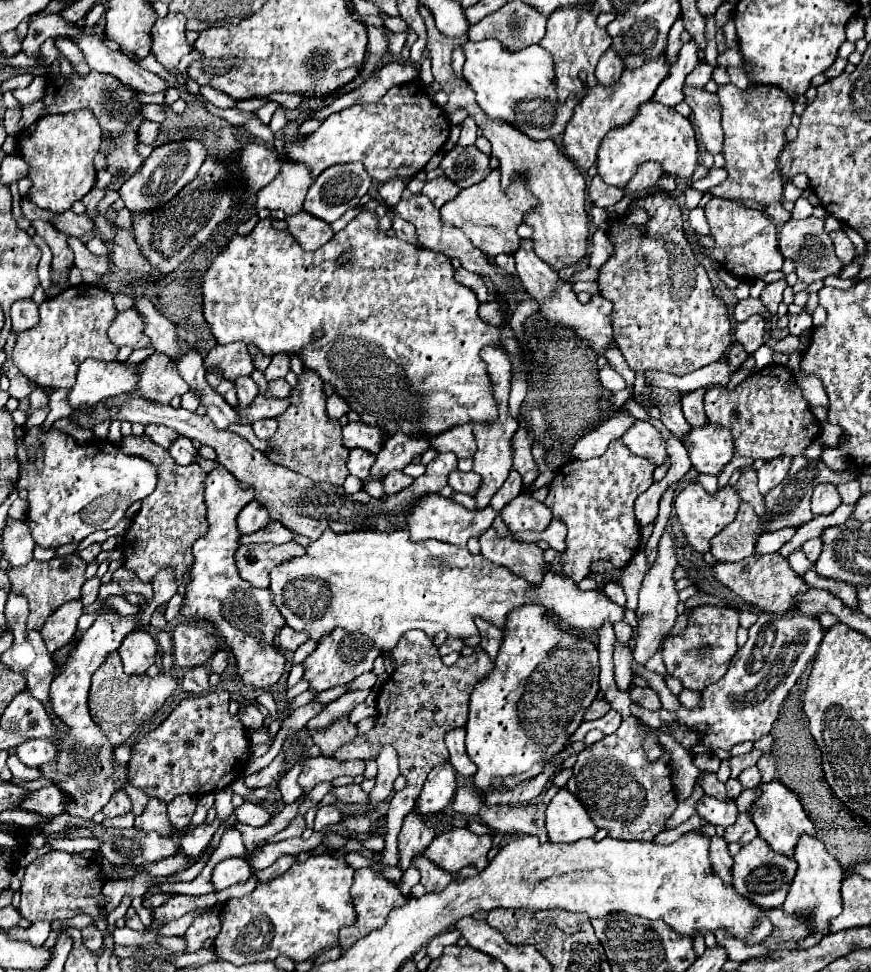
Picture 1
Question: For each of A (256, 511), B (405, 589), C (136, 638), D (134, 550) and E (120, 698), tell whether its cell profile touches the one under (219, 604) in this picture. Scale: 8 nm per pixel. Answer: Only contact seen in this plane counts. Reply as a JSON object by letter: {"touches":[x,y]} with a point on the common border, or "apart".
{"A":{"touches":[238,514]},"B":{"touches":[276,606]},"C":"apart","D":{"touches":[206,530]},"E":"apart"}

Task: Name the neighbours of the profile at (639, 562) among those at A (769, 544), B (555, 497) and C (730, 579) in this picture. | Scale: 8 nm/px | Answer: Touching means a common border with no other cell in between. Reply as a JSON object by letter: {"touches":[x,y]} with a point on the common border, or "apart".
{"A":"apart","B":{"touches":[612,566]},"C":"apart"}

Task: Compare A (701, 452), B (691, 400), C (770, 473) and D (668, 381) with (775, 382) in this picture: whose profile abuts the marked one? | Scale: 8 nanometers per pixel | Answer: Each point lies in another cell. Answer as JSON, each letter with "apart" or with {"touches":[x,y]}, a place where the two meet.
{"A":{"touches":[729,432]},"B":{"touches":[703,405]},"C":{"touches":[780,455]},"D":{"touches":[716,386]}}

